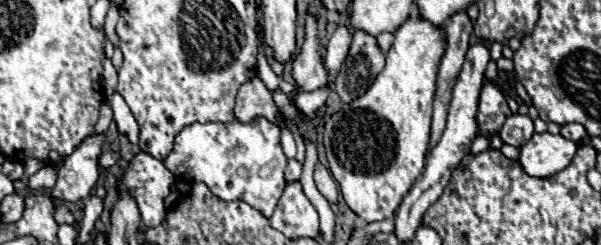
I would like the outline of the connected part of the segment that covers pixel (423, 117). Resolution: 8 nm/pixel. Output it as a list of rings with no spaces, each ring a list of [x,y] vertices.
[[[409,17],[403,27],[395,33],[395,41],[387,53],[387,65],[377,75],[375,83],[369,91],[355,99],[355,103],[343,105],[339,113],[333,113],[325,121],[323,145],[327,149],[329,169],[339,181],[339,189],[343,193],[345,203],[351,207],[367,223],[383,221],[395,215],[403,195],[411,189],[417,177],[423,173],[425,155],[429,149],[429,127],[433,115],[433,99],[435,99],[435,77],[439,69],[439,59],[443,55],[443,29],[431,27],[431,23]]]

